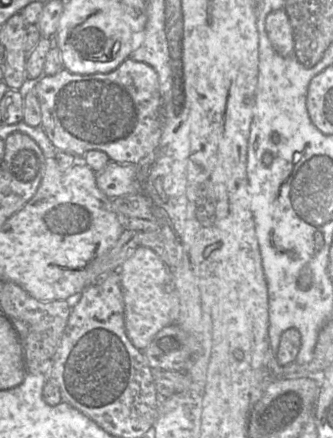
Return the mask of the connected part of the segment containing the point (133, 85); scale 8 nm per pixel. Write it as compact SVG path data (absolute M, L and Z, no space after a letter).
M126 59L109 73L79 75L65 68L53 76L42 75L33 87L41 108L41 127L56 150L82 158L90 150L105 152L110 161L140 162L159 145L164 127L164 104L160 93L159 77L150 65Z

